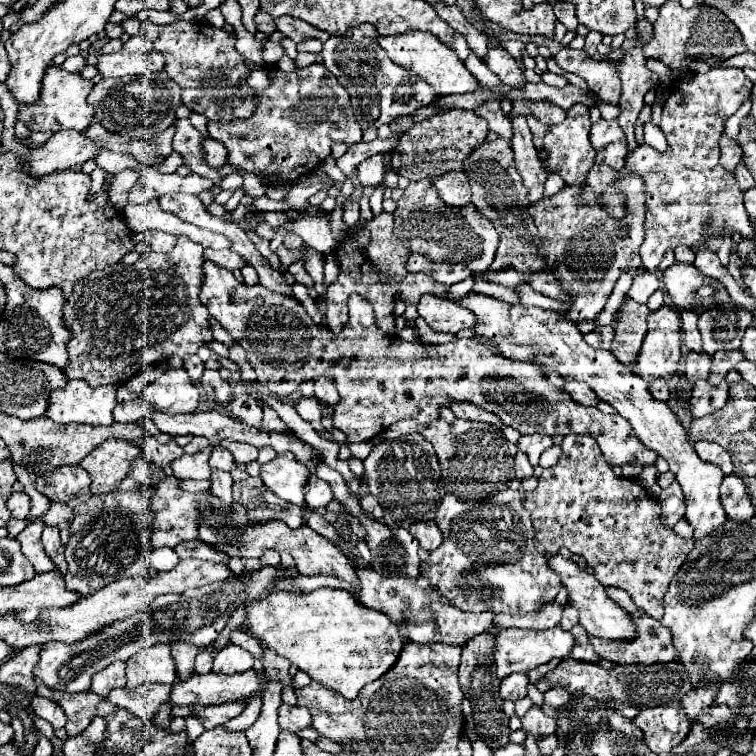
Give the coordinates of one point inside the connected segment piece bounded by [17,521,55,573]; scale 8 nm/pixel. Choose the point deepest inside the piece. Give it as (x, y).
(30, 538)

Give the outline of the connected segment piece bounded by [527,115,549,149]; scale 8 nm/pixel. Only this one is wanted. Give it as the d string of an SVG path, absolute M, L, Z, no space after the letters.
M529 115L529 117L527 117L527 123L529 123L529 127L531 127L535 147L537 147L537 149L541 149L541 147L543 147L543 137L545 137L545 133L549 131L549 125L539 123L539 121L537 121L533 115Z

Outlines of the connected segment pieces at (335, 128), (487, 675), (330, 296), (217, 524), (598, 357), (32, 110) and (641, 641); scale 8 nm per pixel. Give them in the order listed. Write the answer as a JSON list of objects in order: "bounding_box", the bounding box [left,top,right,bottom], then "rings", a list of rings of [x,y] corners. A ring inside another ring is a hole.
[{"bounding_box":[209,63,363,185],"rings":[[[313,63],[293,73],[271,67],[269,77],[271,85],[259,95],[255,123],[253,119],[233,121],[231,125],[209,123],[209,135],[225,145],[231,165],[259,175],[269,185],[293,183],[301,175],[313,173],[331,155],[335,141],[345,145],[361,141],[363,131],[353,115],[349,95],[327,67]]]},{"bounding_box":[459,633,509,749],"rings":[[[481,633],[475,639],[467,641],[463,645],[463,653],[461,653],[461,665],[459,665],[459,683],[461,689],[465,693],[465,697],[471,701],[473,705],[473,723],[475,723],[475,731],[477,735],[487,741],[491,745],[491,749],[499,749],[505,747],[509,743],[509,717],[503,711],[503,699],[499,697],[499,679],[495,679],[495,659],[493,659],[493,651],[495,651],[495,637],[491,633]]]},{"bounding_box":[325,213,449,333],"rings":[[[379,213],[371,221],[363,223],[361,227],[347,233],[347,237],[335,247],[335,257],[339,265],[339,277],[333,281],[327,289],[327,313],[325,313],[325,325],[333,333],[341,333],[347,319],[347,299],[353,293],[359,293],[365,297],[373,309],[375,319],[381,331],[395,331],[395,319],[393,319],[393,307],[397,297],[401,301],[410,304],[418,304],[421,295],[433,293],[439,297],[447,297],[449,289],[437,281],[433,281],[425,273],[409,273],[405,269],[405,261],[411,257],[411,251],[407,245],[393,233],[393,215],[391,213]]]},{"bounding_box":[197,491,359,583],"rings":[[[211,491],[207,493],[207,501],[197,505],[199,509],[199,535],[197,539],[203,541],[209,547],[215,547],[217,551],[225,553],[227,557],[263,557],[267,549],[275,551],[287,551],[293,555],[297,561],[297,571],[301,575],[315,575],[315,573],[333,573],[343,581],[359,583],[355,579],[355,567],[349,563],[349,559],[337,551],[337,547],[315,533],[311,527],[301,525],[297,529],[289,529],[283,521],[279,519],[269,519],[269,521],[249,521],[247,517],[247,507],[241,501],[233,501],[231,507],[225,505],[223,499],[215,497]]]},{"bounding_box":[459,291,727,539],"rings":[[[475,291],[467,293],[459,303],[477,317],[473,335],[483,341],[493,341],[497,347],[497,355],[525,363],[535,361],[553,369],[565,381],[585,381],[599,395],[601,401],[615,407],[617,413],[629,421],[637,439],[645,447],[657,451],[669,463],[669,469],[675,473],[675,481],[681,485],[687,497],[685,519],[695,529],[693,539],[701,539],[703,535],[715,531],[715,527],[723,525],[723,519],[727,519],[719,497],[719,487],[725,477],[723,471],[717,465],[699,459],[677,415],[669,409],[667,403],[653,399],[647,381],[633,375],[631,369],[621,365],[609,351],[589,347],[583,341],[583,335],[579,333],[577,325],[555,311],[545,311],[527,305],[509,305]]]},{"bounding_box":[19,65,95,131],"rings":[[[51,65],[43,79],[43,95],[39,97],[39,103],[35,103],[35,107],[19,107],[19,119],[25,121],[31,131],[85,131],[93,123],[95,113],[93,107],[87,103],[87,95],[93,89],[93,85],[93,81],[83,79],[79,73],[69,73],[57,65]]]},{"bounding_box":[589,613,675,665],"rings":[[[633,613],[631,617],[639,631],[639,639],[633,639],[631,643],[615,643],[611,639],[589,637],[597,655],[617,665],[651,665],[675,661],[675,645],[671,641],[671,631],[649,615]]]}]

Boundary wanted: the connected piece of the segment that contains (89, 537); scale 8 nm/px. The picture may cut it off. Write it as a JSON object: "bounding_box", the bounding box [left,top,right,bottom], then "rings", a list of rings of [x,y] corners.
{"bounding_box":[37,467,153,595],"rings":[[[57,467],[51,473],[37,477],[39,493],[51,501],[61,501],[73,509],[71,535],[65,545],[65,559],[69,571],[65,575],[67,589],[91,595],[103,589],[107,583],[127,575],[153,575],[149,561],[151,553],[151,527],[153,511],[151,501],[139,491],[113,491],[111,495],[93,495],[89,491],[91,479],[83,467]]]}

